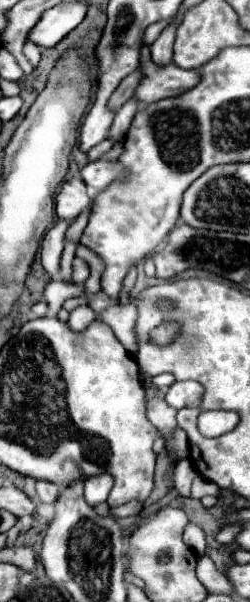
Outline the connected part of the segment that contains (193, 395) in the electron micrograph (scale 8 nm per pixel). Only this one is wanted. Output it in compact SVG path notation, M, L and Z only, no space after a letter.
M175 382L165 392L165 402L173 408L187 408L187 406L199 406L199 400L203 396L203 386L199 382Z

